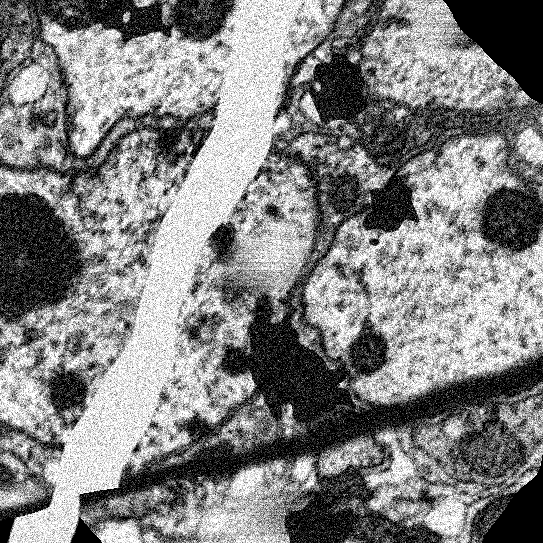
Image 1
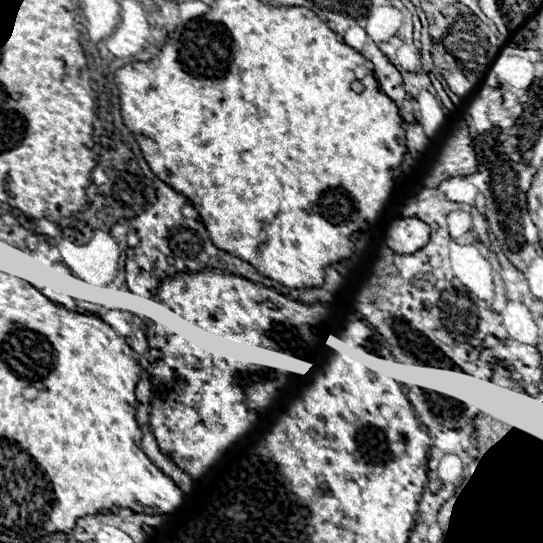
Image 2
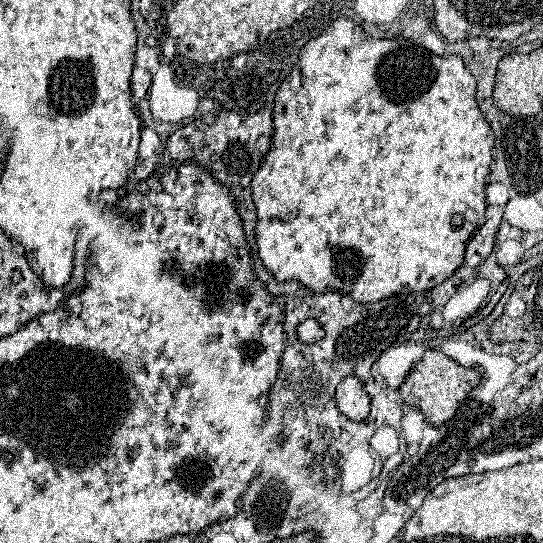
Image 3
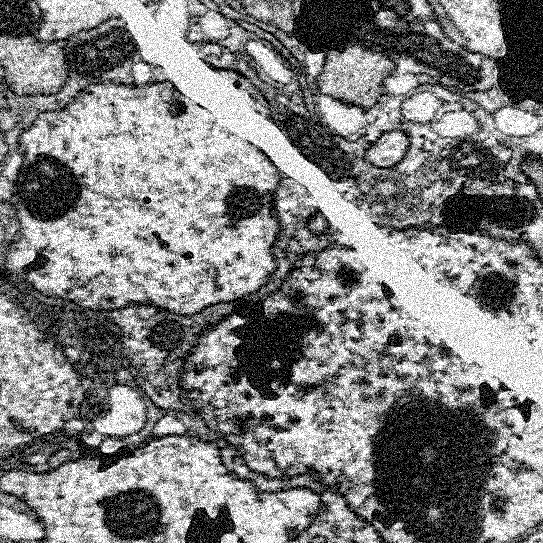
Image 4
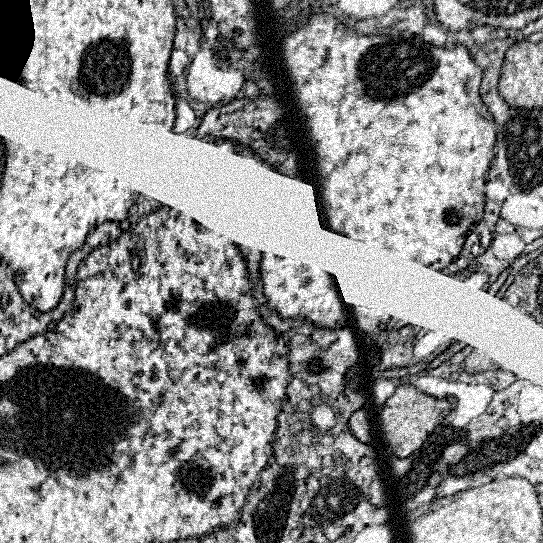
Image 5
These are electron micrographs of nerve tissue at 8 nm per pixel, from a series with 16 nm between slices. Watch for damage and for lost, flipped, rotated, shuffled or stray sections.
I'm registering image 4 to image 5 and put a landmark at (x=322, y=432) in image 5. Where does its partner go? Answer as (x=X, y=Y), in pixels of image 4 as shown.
(x=402, y=187)

